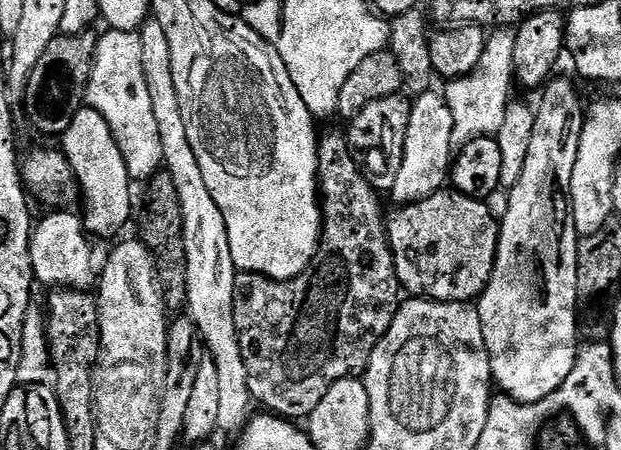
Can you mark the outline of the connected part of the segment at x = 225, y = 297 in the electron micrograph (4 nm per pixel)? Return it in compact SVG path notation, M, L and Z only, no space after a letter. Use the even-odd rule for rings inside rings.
M150 18L139 29L139 35L143 42L143 72L147 74L147 90L151 93L151 106L155 109L155 122L159 122L159 136L163 142L164 167L175 182L175 190L179 190L179 202L183 206L187 316L188 319L195 322L195 326L199 326L199 334L205 339L208 355L215 362L215 370L219 373L219 422L217 427L222 433L225 431L237 434L251 419L247 366L243 366L243 354L239 346L239 334L233 313L233 291L239 270L233 265L231 258L231 246L227 242L227 222L223 222L223 214L219 210L219 206L215 206L215 198L211 198L211 190L207 190L207 182L203 182L203 170L199 170L199 158L195 158L195 150L191 150L191 141L187 138L187 122L183 122L183 110L179 106L179 90L175 88L175 70L171 66L171 42L167 42L167 30L163 30L163 26L156 18Z

